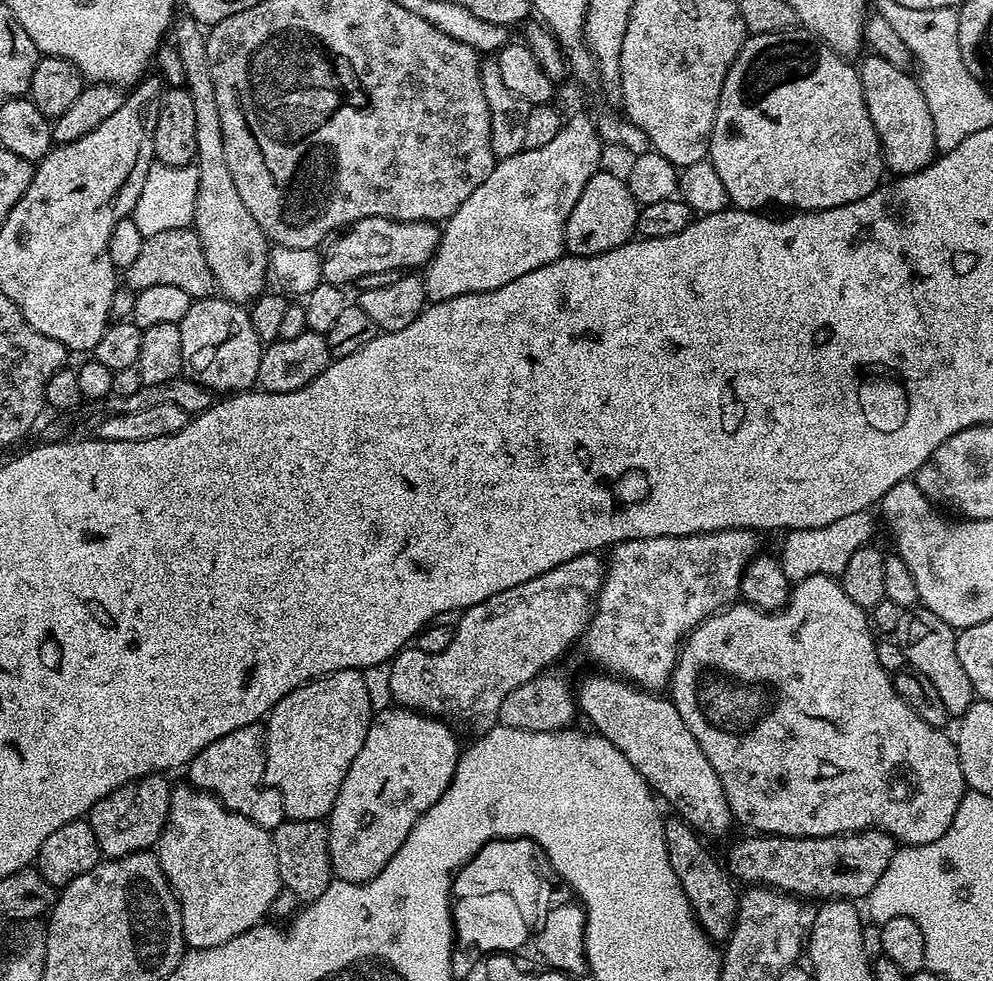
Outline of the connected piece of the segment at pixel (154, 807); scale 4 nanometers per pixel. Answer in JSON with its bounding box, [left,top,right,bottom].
[86,774,172,858]

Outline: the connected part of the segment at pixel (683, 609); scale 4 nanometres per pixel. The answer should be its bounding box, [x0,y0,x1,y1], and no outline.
[582,528,761,693]

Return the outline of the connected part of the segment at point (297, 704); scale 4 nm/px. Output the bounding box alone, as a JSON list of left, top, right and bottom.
[264,668,374,820]

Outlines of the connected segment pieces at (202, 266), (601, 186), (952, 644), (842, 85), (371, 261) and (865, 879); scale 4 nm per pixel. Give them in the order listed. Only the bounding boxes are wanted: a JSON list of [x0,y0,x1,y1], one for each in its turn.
[[122,227,216,300],[564,170,638,256],[894,606,977,718],[707,32,885,212],[322,218,441,286],[726,828,898,902]]

